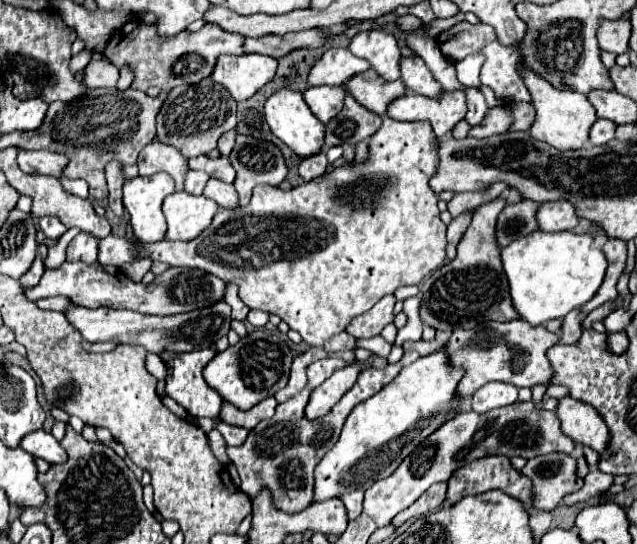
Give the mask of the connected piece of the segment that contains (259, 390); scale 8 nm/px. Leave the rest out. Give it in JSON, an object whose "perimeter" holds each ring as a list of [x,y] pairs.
{"perimeter":[[[255,329],[253,333],[243,337],[235,347],[217,353],[215,361],[211,361],[203,373],[207,385],[215,389],[223,401],[239,409],[251,409],[253,405],[267,399],[269,395],[275,395],[279,389],[287,385],[291,361],[293,361],[291,349],[287,347],[279,333]]]}

